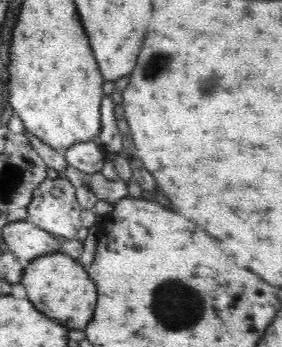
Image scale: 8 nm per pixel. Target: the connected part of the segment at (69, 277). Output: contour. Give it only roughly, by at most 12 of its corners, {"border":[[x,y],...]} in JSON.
{"border":[[65,252],[24,266],[28,300],[67,329],[82,329],[95,283]]}

